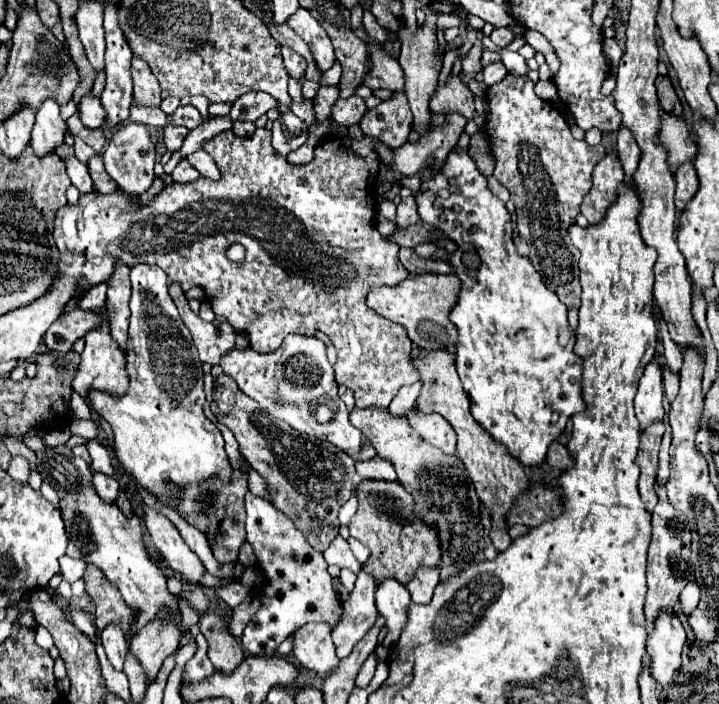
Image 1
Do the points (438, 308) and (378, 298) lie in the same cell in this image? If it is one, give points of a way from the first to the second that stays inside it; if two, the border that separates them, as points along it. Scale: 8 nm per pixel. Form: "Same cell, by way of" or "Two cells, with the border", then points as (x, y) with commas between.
Same cell, by way of (408, 304)

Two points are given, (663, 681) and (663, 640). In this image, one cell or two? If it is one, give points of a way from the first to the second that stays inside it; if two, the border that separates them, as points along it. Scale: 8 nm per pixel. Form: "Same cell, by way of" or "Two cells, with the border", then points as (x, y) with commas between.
Same cell, by way of (662, 661)

